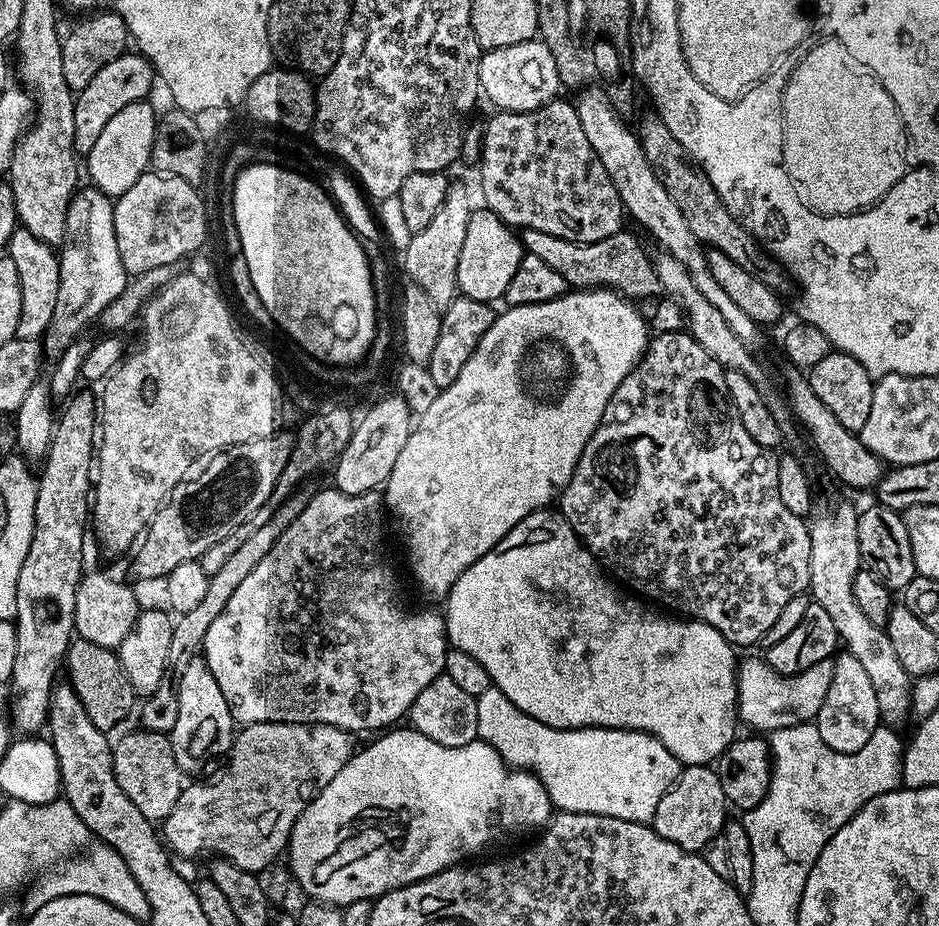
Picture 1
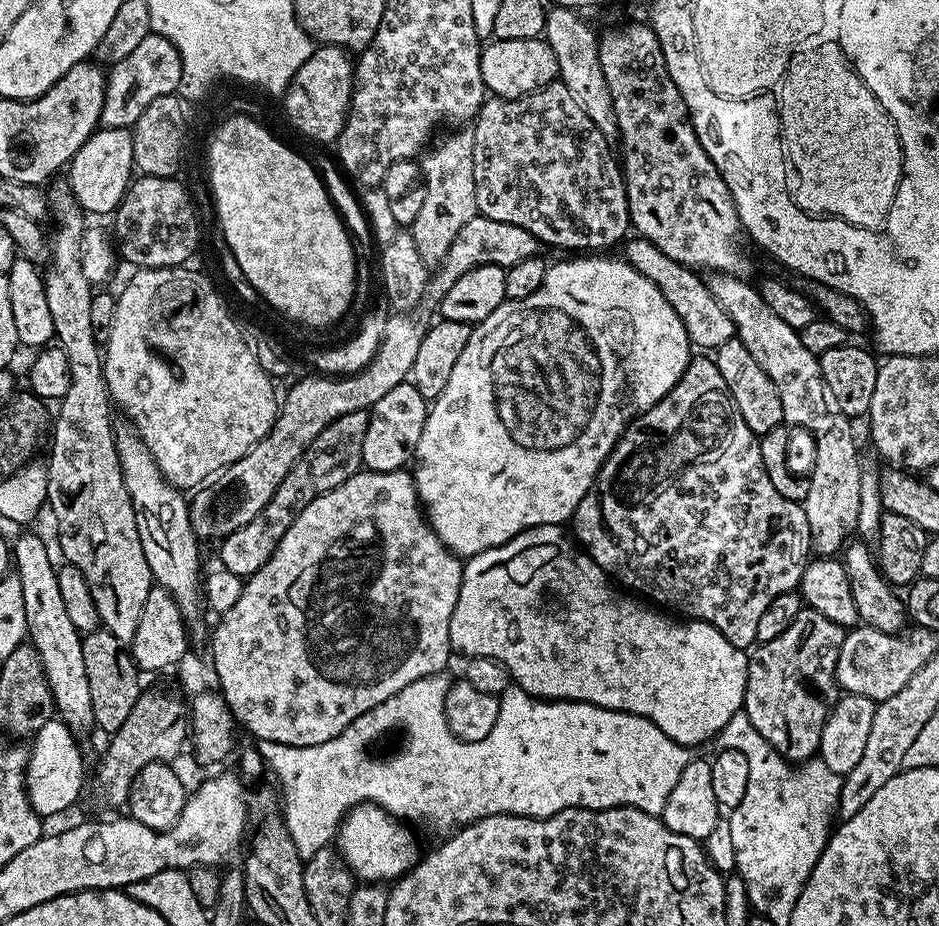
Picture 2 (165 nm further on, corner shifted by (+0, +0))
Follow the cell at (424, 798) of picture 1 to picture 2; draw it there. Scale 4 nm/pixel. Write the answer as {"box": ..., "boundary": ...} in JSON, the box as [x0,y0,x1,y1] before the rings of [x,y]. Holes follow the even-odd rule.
{"box":[338,804,422,882],"boundary":[[[358,804],[351,808],[340,822],[338,851],[353,877],[360,882],[392,882],[411,872],[422,855],[422,849],[412,844],[412,832],[407,827],[411,828],[377,804]]]}

